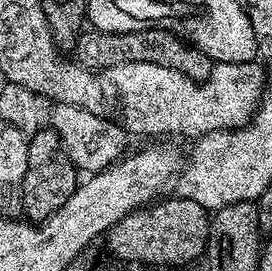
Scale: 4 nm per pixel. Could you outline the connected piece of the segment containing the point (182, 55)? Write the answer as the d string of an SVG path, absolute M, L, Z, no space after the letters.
M143 29L128 33L86 34L79 34L76 59L87 69L97 69L96 67L109 69L121 63L151 63L152 65L164 65L168 69L176 69L180 73L189 75L191 79L201 81L208 77L212 66L212 60L203 51L197 51L189 43L183 43L177 35L172 35L169 31Z

